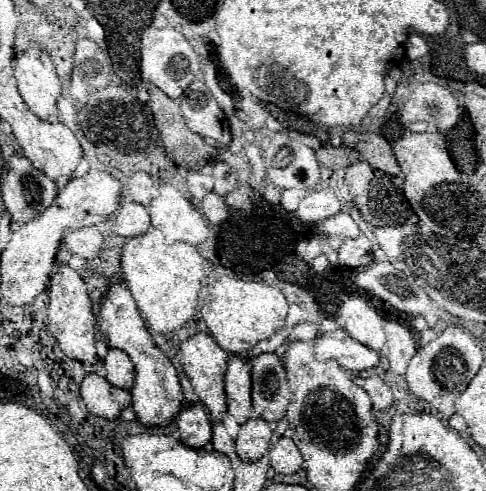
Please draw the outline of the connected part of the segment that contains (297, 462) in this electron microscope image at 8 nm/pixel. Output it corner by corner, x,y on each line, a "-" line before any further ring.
282,436
268,452
270,466
280,474
292,474
302,466
302,456
290,436

